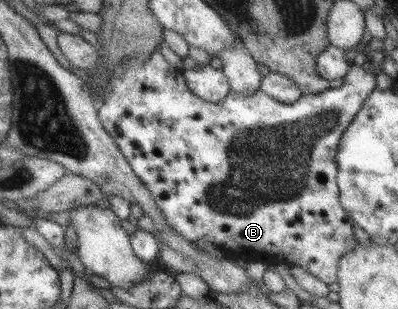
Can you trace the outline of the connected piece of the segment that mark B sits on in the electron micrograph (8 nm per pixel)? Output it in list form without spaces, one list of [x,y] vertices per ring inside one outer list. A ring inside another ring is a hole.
[[[155,50],[147,56],[145,62],[139,58],[127,60],[118,64],[114,75],[108,84],[108,95],[104,102],[98,107],[98,115],[105,130],[113,137],[115,144],[120,148],[123,156],[131,165],[132,171],[142,180],[145,187],[151,192],[154,203],[162,212],[166,224],[188,242],[196,240],[208,240],[223,249],[243,252],[249,260],[270,260],[272,263],[300,266],[310,272],[315,278],[319,278],[328,285],[337,282],[338,270],[341,257],[350,248],[358,243],[353,234],[354,222],[349,218],[345,209],[341,206],[339,197],[339,186],[336,178],[339,167],[337,166],[337,155],[341,135],[351,124],[354,116],[361,110],[367,97],[377,89],[375,85],[376,74],[367,73],[363,66],[351,65],[344,76],[344,83],[338,88],[329,87],[320,93],[301,95],[299,100],[291,104],[285,104],[275,100],[272,96],[265,94],[261,89],[253,94],[243,94],[229,91],[229,94],[221,102],[207,102],[193,94],[189,90],[184,71],[167,62],[160,51]]]

